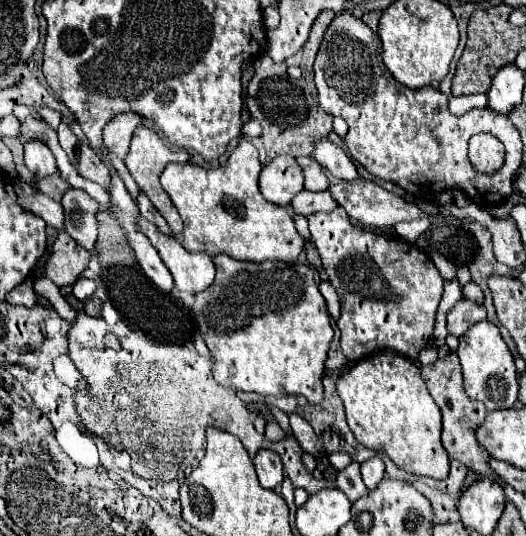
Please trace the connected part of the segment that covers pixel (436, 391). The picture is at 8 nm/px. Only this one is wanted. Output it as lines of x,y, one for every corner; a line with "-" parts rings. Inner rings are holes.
450,351
446,357
436,359
432,365
422,365
420,367
420,375
422,375
424,383
428,385
428,391
434,397
436,405
442,411
442,445
444,445
448,457
456,459
456,461
462,461
468,469
472,469
472,471
476,471
480,475
486,475
486,477
498,481
492,475
492,469
488,467
488,459
490,459
488,451
484,451
476,443
476,437
474,437
476,427
484,421
486,407
484,407
484,403
472,401
472,399
468,399
468,395
464,395
464,389
462,389
462,371
460,371
460,363
458,363
456,351

